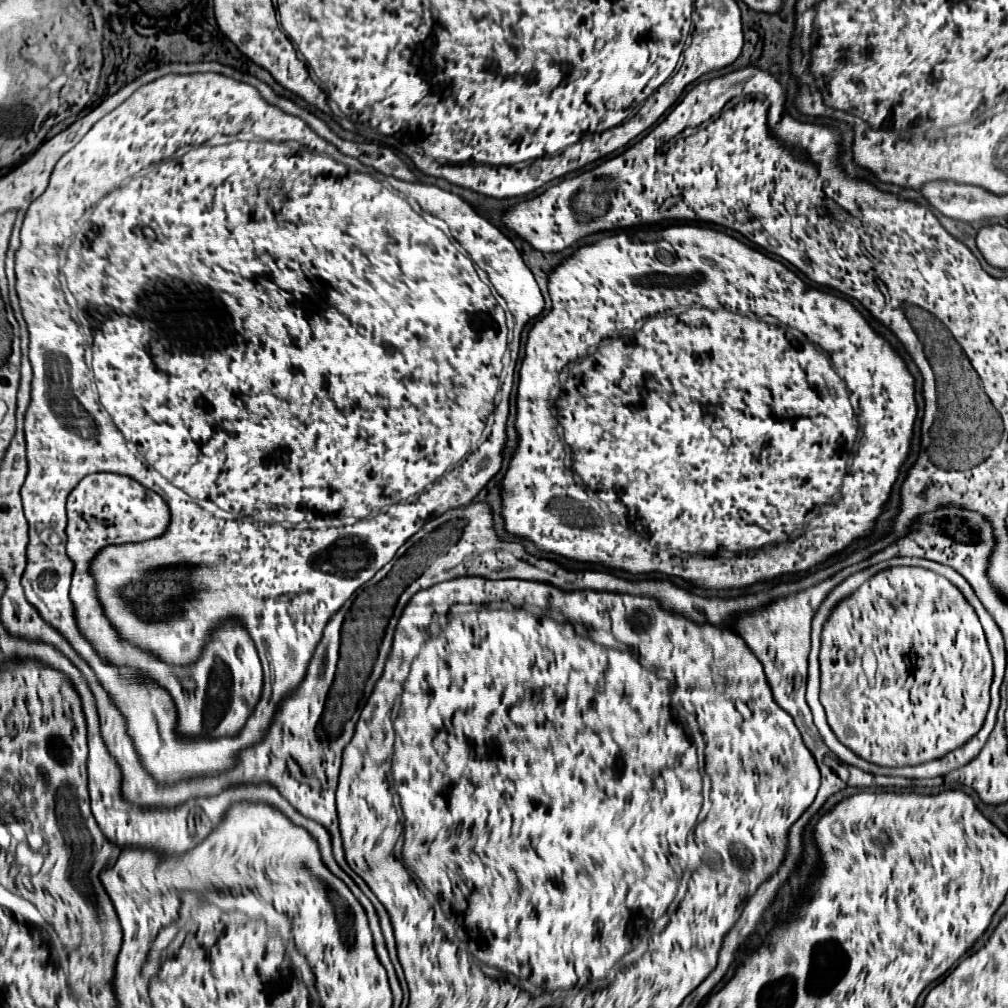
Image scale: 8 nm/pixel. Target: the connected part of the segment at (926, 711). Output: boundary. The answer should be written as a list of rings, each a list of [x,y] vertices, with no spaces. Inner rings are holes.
[[[921,567],[885,569],[885,571],[877,573],[873,579],[865,581],[851,595],[851,599],[841,601],[823,627],[819,661],[821,661],[821,703],[825,707],[827,721],[833,729],[833,733],[855,755],[859,755],[861,759],[867,759],[869,763],[881,765],[881,767],[921,765],[921,763],[927,763],[933,759],[941,759],[941,755],[947,755],[949,751],[961,747],[961,743],[967,743],[967,739],[971,739],[981,729],[981,723],[985,721],[985,711],[989,709],[989,687],[991,687],[991,679],[993,679],[993,661],[989,655],[989,647],[985,643],[981,623],[979,623],[973,607],[969,607],[969,603],[965,603],[965,597],[961,595],[961,591],[957,591],[957,587],[953,587],[941,575],[933,575],[931,571],[925,571]],[[867,649],[871,649],[877,655],[877,677],[873,683],[869,683],[869,679],[865,679],[865,671],[861,667],[861,657]]]

